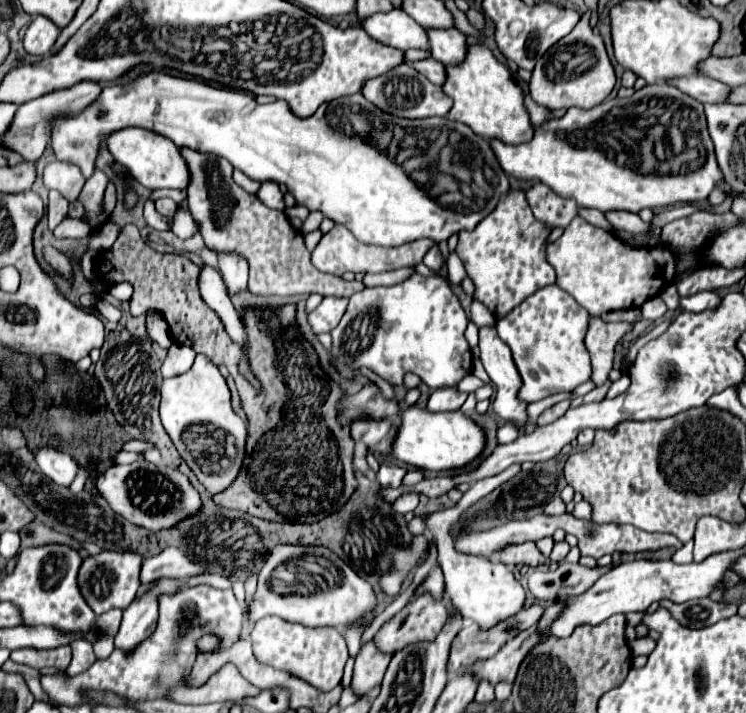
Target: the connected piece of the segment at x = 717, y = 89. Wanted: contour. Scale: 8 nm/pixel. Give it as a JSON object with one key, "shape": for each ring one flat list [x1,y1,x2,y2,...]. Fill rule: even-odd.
{"shape":[[691,75,681,79,669,79,669,85,677,87,685,95,697,99,699,103,725,103,729,85,723,85,711,77,705,75]]}

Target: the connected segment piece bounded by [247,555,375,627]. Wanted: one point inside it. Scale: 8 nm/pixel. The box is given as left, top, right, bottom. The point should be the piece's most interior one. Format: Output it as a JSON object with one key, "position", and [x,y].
{"position":[350,598]}

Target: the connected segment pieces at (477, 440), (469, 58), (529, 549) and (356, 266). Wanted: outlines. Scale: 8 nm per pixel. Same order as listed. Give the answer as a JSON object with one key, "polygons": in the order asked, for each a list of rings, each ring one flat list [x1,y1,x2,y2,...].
{"polygons":[[[417,405,407,407,401,411,401,423,397,435,391,443,389,455,401,463,415,465,429,473,461,469,473,459,479,457,485,445,485,435,477,423,473,423,461,411,445,411,445,413,431,413]],[[483,43,467,45,465,59,455,65,445,65,443,91,453,97,453,107,449,111,451,121,469,125,477,135,485,139,497,137,505,143,525,143,531,139,529,113,523,111,523,91,513,79,511,71,495,59,489,47]],[[531,541,529,543,519,543,519,545,507,545,497,555,505,565,533,565,533,567,537,567,537,565,547,561,539,553,535,543,531,543]],[[335,223,335,227,325,233,321,237,321,241,317,243,317,247,311,251,311,263,319,269,319,271,327,271,333,275,343,275,345,271,391,271,391,269,401,269,401,267,413,267,417,263,421,263,421,259,425,257,425,253,437,245,433,239,421,239,421,241,411,241,399,247,379,247,379,245,365,245,361,241,357,241,351,231,341,225]]]}

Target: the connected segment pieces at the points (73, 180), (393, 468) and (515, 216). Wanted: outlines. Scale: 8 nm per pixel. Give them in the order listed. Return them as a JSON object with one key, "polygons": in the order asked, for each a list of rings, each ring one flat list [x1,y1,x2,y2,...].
{"polygons":[[[53,161,43,171,43,183,47,189,59,191,67,201,75,201,83,189,83,175,79,167,67,161]],[[381,465,379,473,377,473,377,483,383,483,387,487,397,487,397,485,401,485,405,473,407,473,405,467,399,467,399,465]],[[509,189,499,205,473,231,459,231,455,251,475,285,473,299,481,301,497,319,501,319,533,291,553,285,555,269,545,259,549,235,551,227,533,217,525,191,519,189]]]}

